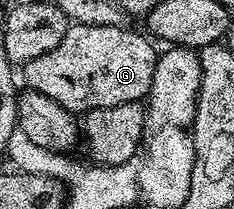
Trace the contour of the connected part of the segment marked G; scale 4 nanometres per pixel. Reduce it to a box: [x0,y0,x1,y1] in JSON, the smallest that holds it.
[21,23,159,114]

